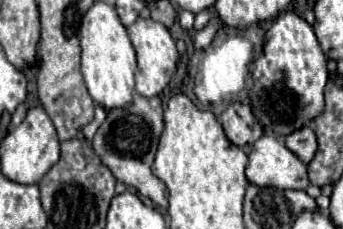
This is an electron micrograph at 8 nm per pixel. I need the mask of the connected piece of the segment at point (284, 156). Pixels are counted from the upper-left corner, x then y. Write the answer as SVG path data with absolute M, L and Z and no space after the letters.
M262 135L248 155L246 177L258 187L306 189L310 185L306 165L286 149L282 139Z

